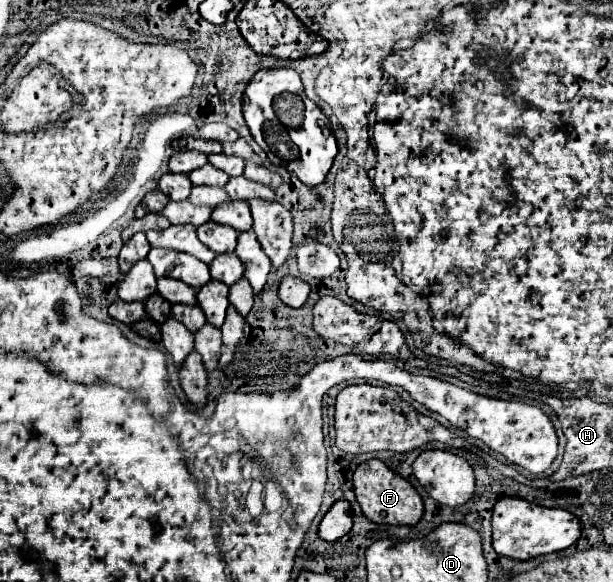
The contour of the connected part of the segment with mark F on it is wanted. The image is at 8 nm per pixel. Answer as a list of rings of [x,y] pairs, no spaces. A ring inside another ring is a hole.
[[[369,459],[361,463],[353,473],[353,489],[357,503],[361,505],[363,515],[373,523],[389,523],[389,525],[415,525],[423,515],[423,501],[415,487],[393,473],[383,461]]]

